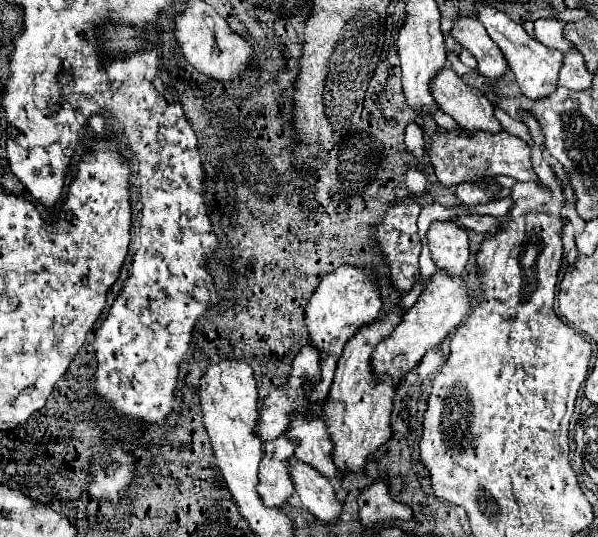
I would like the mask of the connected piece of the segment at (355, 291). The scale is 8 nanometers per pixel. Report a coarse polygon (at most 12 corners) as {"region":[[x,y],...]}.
{"region":[[365,269],[327,275],[305,307],[321,405],[347,341],[377,321],[379,285]]}

